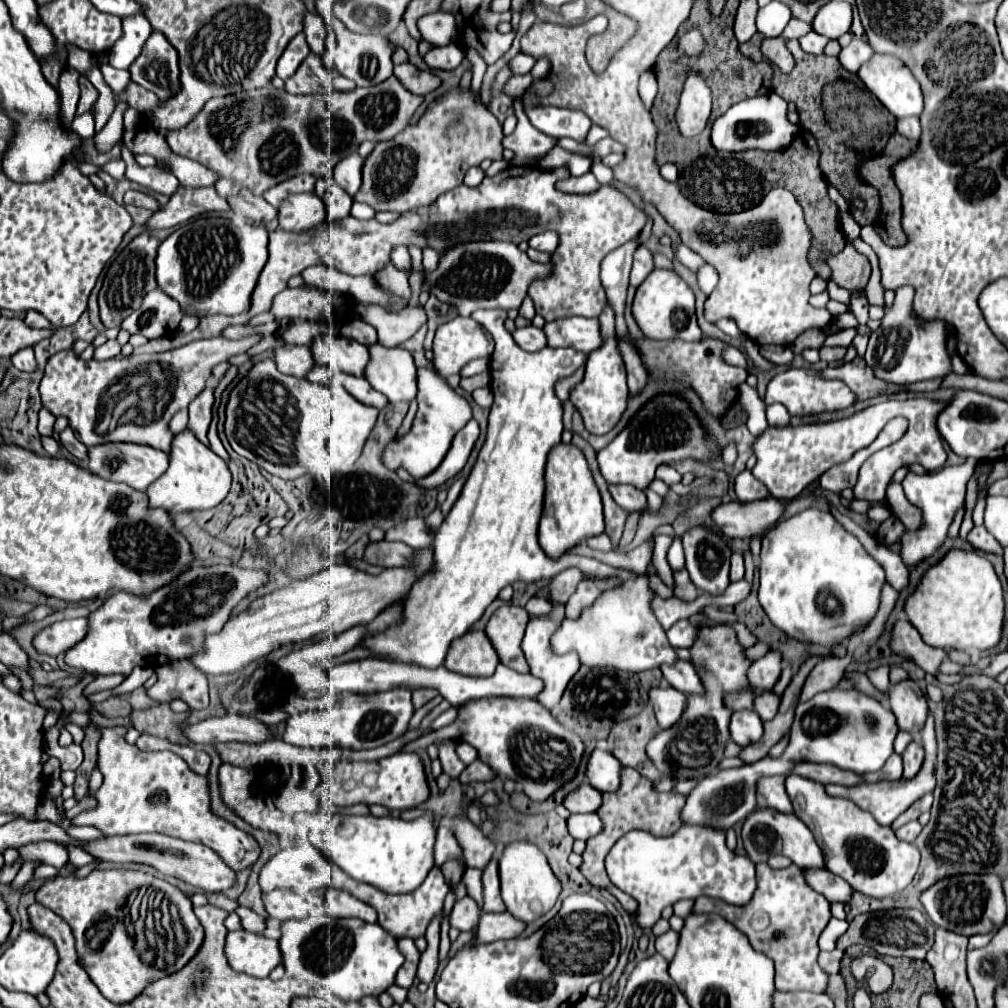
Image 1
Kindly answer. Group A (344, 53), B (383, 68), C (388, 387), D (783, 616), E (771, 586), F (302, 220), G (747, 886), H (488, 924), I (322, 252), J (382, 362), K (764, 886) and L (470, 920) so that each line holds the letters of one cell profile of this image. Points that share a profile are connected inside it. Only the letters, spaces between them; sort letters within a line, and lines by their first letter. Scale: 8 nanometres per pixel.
A B
C J
D E
F
G
H
I
K
L

